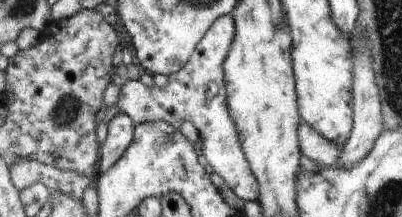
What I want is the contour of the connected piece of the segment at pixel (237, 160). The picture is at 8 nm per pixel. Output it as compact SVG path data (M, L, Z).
M221 16L218 20L215 20L205 36L199 40L199 44L195 46L195 50L191 52L191 57L187 60L187 64L183 66L178 72L169 75L169 83L163 89L157 86L149 88L145 86L140 80L128 80L126 84L121 86L119 90L119 97L115 99L116 106L125 112L134 125L144 124L145 122L164 121L169 124L174 124L183 120L188 121L195 126L198 130L199 138L202 140L202 152L205 160L213 168L227 184L237 198L247 201L257 201L257 180L253 176L253 172L249 170L249 162L241 150L241 144L239 144L239 134L237 134L237 128L233 124L233 120L229 118L229 108L227 108L227 96L224 80L223 64L229 50L231 50L231 44L235 38L236 28L231 16Z

